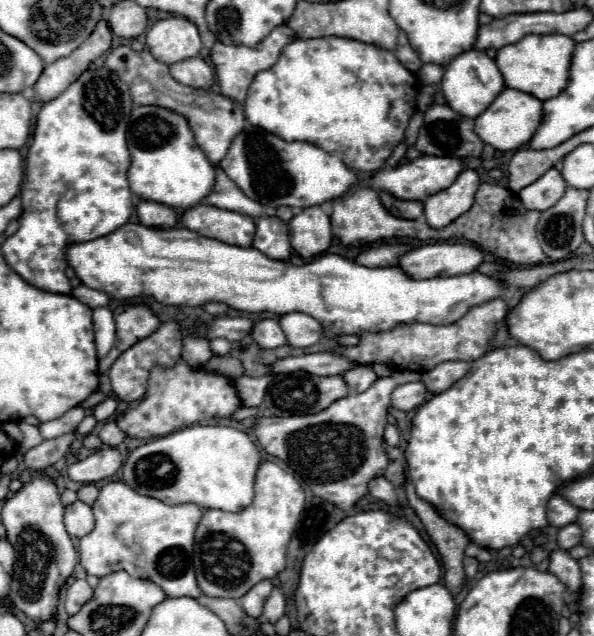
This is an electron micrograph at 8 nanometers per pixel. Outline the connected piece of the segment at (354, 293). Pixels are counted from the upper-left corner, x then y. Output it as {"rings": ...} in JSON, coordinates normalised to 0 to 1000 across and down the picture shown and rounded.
{"rings":[[[209,352],[205,358],[192,362],[189,368],[182,371],[172,371],[172,374],[162,374],[162,377],[152,377],[152,381],[135,381],[135,384],[125,384],[114,390],[114,399],[111,399],[111,409],[114,415],[128,425],[131,437],[158,453],[158,456],[172,456],[178,462],[185,462],[189,469],[195,472],[212,472],[212,469],[226,469],[226,465],[256,465],[263,469],[266,475],[276,475],[276,478],[293,478],[293,481],[340,481],[347,475],[377,475],[384,478],[387,484],[394,487],[407,487],[407,491],[461,491],[461,494],[485,494],[485,491],[512,491],[512,494],[522,494],[525,500],[539,503],[542,516],[545,516],[545,528],[549,531],[569,531],[569,528],[579,528],[579,525],[613,525],[613,522],[646,522],[646,519],[660,519],[663,513],[670,509],[680,509],[680,506],[717,506],[717,509],[764,509],[768,503],[774,503],[774,497],[781,497],[781,491],[788,491],[788,484],[798,484],[801,478],[815,478],[815,472],[832,472],[832,469],[842,469],[845,459],[852,456],[852,447],[842,447],[842,440],[828,437],[828,434],[818,434],[811,428],[795,428],[795,431],[781,431],[781,434],[737,434],[737,437],[721,437],[721,440],[700,440],[694,434],[687,434],[677,421],[663,418],[663,421],[616,421],[616,418],[606,418],[599,412],[589,412],[569,399],[539,399],[532,403],[525,412],[515,412],[508,418],[495,418],[488,412],[475,412],[475,409],[458,409],[451,403],[444,403],[441,396],[431,396],[431,390],[407,390],[407,387],[391,387],[391,384],[377,384],[370,377],[360,377],[360,374],[347,374],[347,371],[337,371],[323,362],[313,362],[306,355],[296,355],[296,358],[246,358],[239,352]]]}

